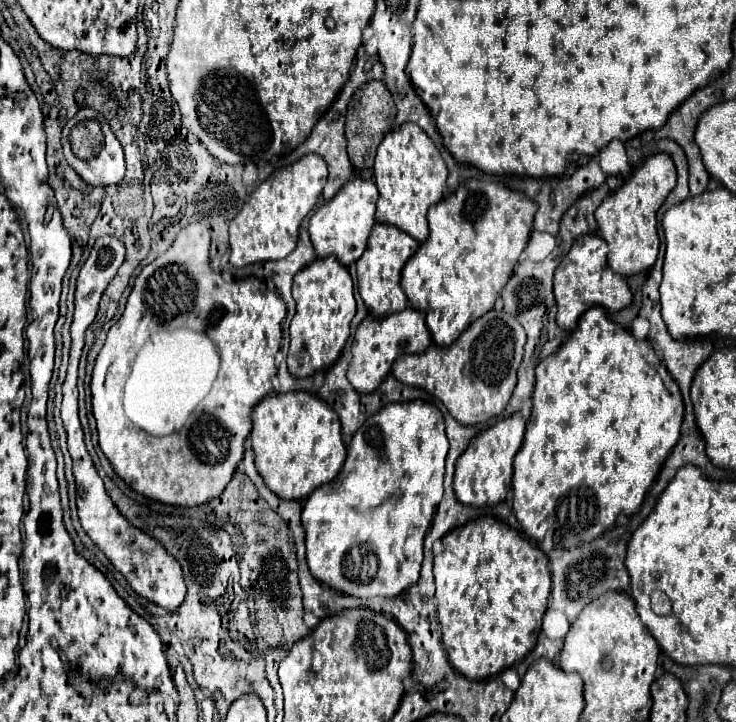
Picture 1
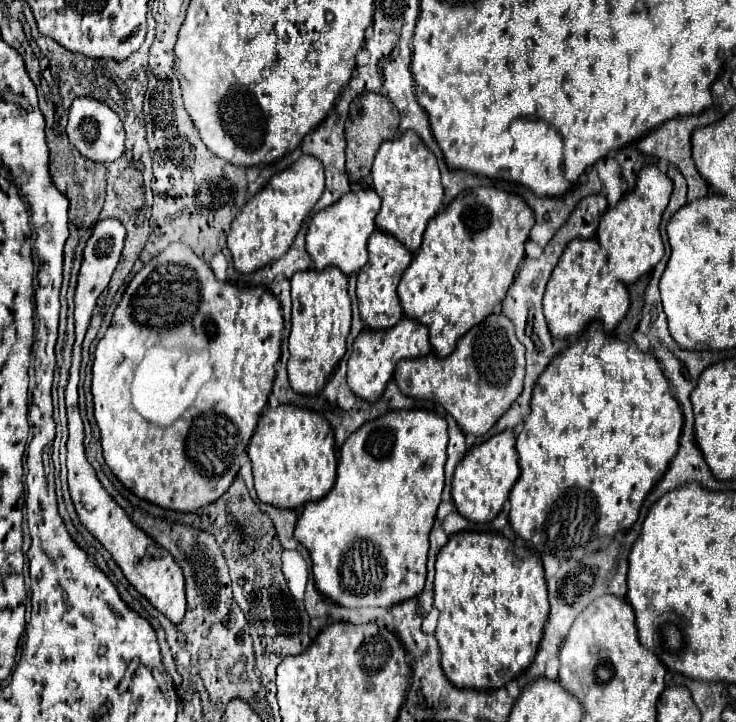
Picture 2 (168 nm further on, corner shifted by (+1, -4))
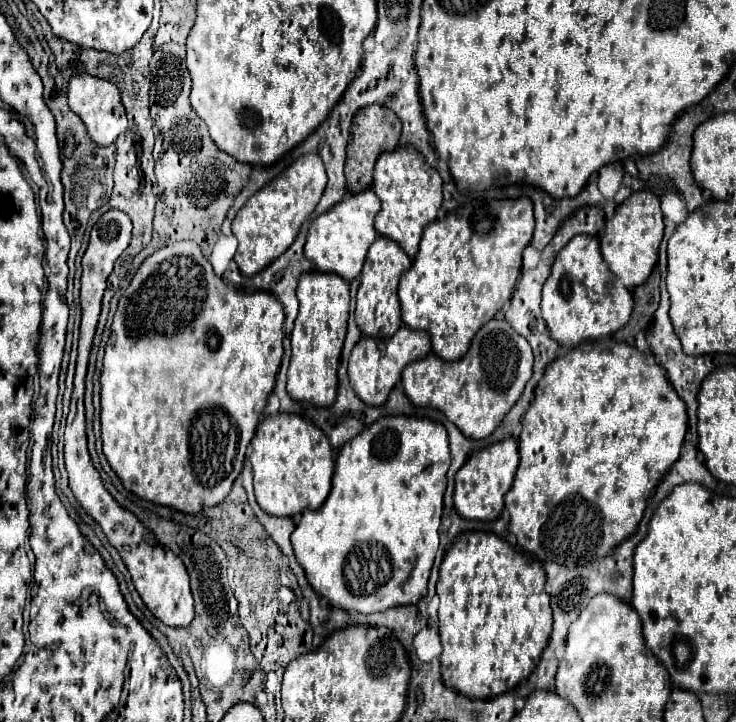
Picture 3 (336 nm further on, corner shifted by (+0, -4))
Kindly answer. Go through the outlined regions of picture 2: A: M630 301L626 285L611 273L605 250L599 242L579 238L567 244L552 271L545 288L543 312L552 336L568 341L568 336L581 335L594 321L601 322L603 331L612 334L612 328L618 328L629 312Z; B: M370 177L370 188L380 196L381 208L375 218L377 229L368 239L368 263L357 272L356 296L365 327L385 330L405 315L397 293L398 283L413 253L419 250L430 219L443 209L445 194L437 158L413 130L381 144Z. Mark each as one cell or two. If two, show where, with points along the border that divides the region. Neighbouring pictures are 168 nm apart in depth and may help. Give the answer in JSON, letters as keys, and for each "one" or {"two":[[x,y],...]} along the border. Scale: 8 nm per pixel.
{"A":"one","B":{"two":[[376,229],[391,233],[412,253]]}}

